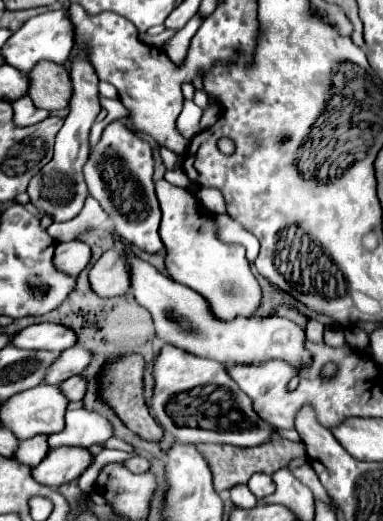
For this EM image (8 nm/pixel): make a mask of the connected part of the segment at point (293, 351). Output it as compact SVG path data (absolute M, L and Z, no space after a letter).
M113 233L115 247L125 255L131 275L131 289L141 307L145 307L155 323L157 337L191 355L215 359L221 363L235 365L261 365L269 359L281 359L289 363L295 371L305 371L311 367L311 353L305 349L307 337L305 329L285 317L245 317L237 315L231 321L221 321L213 315L207 299L197 291L173 281L169 275L157 271L151 263L137 257L129 243L125 243L117 233Z

